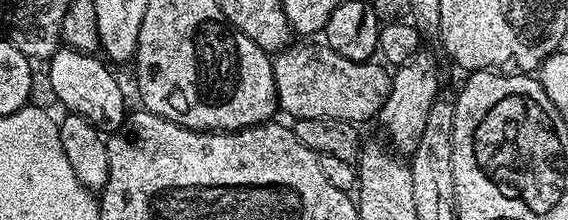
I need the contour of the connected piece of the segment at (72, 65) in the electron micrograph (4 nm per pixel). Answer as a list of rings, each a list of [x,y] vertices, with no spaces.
[[[61,47],[47,62],[46,72],[54,86],[57,102],[61,106],[64,104],[68,113],[82,115],[101,131],[115,131],[120,128],[126,116],[124,89],[107,67],[109,68],[99,56]]]

